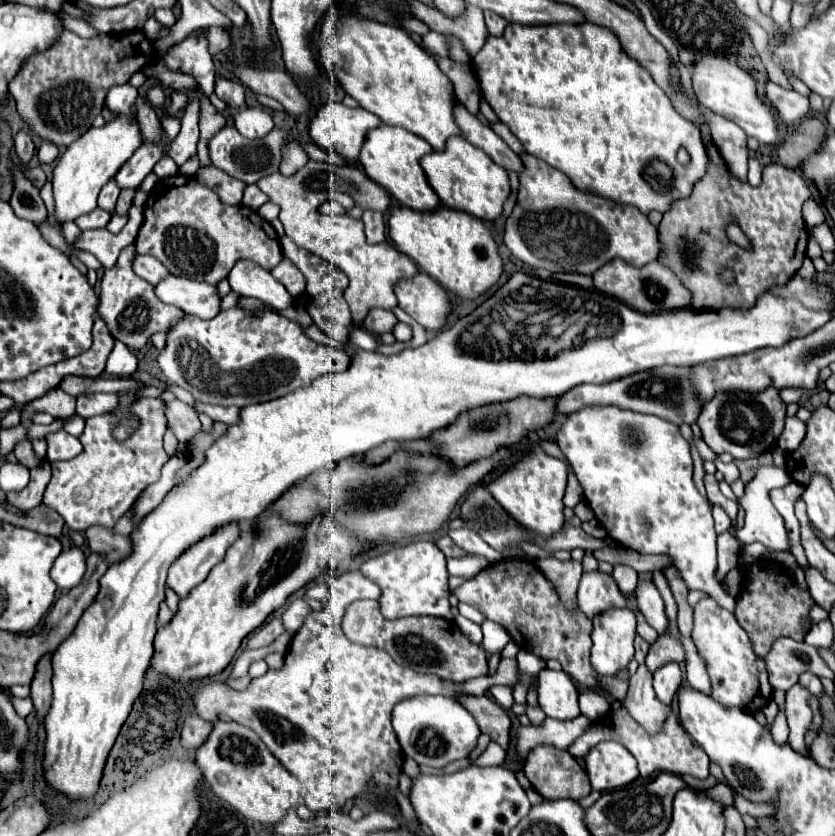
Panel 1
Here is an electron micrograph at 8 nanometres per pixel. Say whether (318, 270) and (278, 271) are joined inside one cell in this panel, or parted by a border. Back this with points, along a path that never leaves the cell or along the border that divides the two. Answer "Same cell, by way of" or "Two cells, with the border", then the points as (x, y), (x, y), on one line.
Two cells, with the border (284, 255), (288, 256), (292, 263), (304, 274), (306, 278), (306, 295)

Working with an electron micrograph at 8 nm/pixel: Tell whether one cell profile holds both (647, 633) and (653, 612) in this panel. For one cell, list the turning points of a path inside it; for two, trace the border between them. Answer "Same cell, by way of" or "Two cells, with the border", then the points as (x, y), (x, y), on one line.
Two cells, with the border (639, 614), (641, 616), (644, 616), (644, 619), (659, 634)

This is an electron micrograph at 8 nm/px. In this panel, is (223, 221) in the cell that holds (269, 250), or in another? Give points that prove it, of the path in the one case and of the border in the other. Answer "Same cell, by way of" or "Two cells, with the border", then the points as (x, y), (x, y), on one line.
Same cell, by way of (253, 230)

